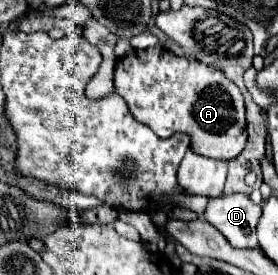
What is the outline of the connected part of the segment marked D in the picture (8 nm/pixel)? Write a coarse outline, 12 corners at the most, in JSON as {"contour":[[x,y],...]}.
{"contour":[[247,195],[209,199],[205,219],[233,247],[257,247],[261,205]]}

